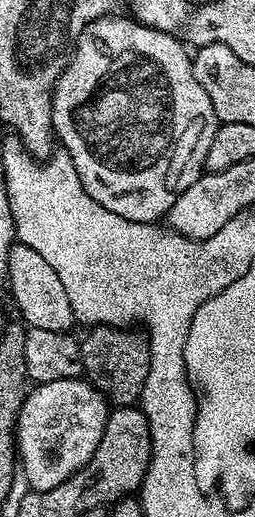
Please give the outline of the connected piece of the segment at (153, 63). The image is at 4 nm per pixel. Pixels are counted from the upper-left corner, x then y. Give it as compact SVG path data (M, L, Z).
M110 16L95 20L77 39L73 56L65 71L59 76L57 87L53 89L53 133L60 149L67 151L71 156L75 164L75 172L79 174L79 180L85 189L85 198L93 201L94 207L115 212L118 220L153 224L158 221L156 218L164 219L177 197L187 188L191 188L191 184L195 184L195 180L201 177L205 170L207 148L211 148L211 140L215 140L219 123L215 116L215 108L211 108L211 100L207 97L207 92L203 92L203 84L195 80L190 51L178 38L173 38L167 32L159 32L150 26L143 26L132 17L117 17Z

